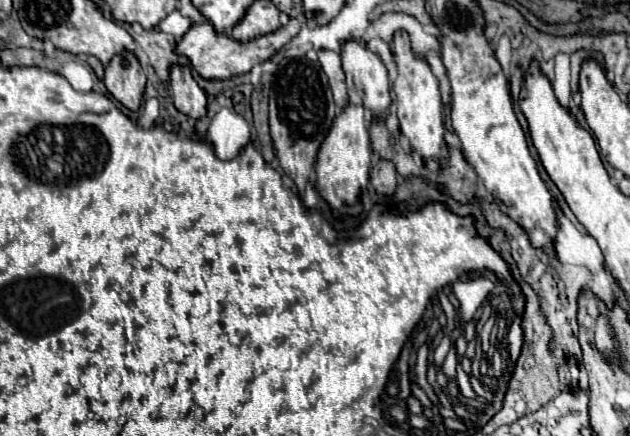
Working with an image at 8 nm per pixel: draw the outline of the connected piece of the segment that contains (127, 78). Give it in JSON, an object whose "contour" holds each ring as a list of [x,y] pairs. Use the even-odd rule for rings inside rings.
{"contour":[[[113,58],[105,68],[103,84],[131,112],[137,112],[141,108],[145,82],[145,72],[135,58],[129,58],[129,66],[123,66],[119,58]]]}

